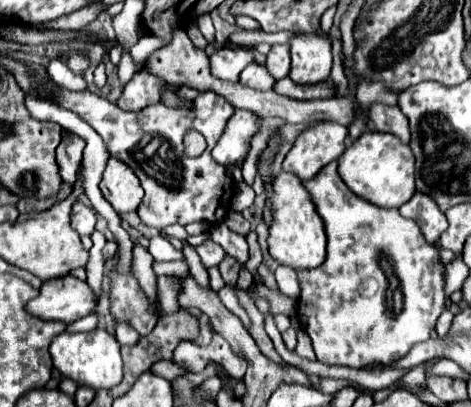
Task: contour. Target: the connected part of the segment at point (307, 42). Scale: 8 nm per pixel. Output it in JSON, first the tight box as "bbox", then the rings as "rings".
{"bbox":[290,35,332,85],"rings":[[[296,35],[290,41],[292,69],[290,79],[300,85],[314,85],[330,77],[332,49],[330,41],[320,35]]]}

